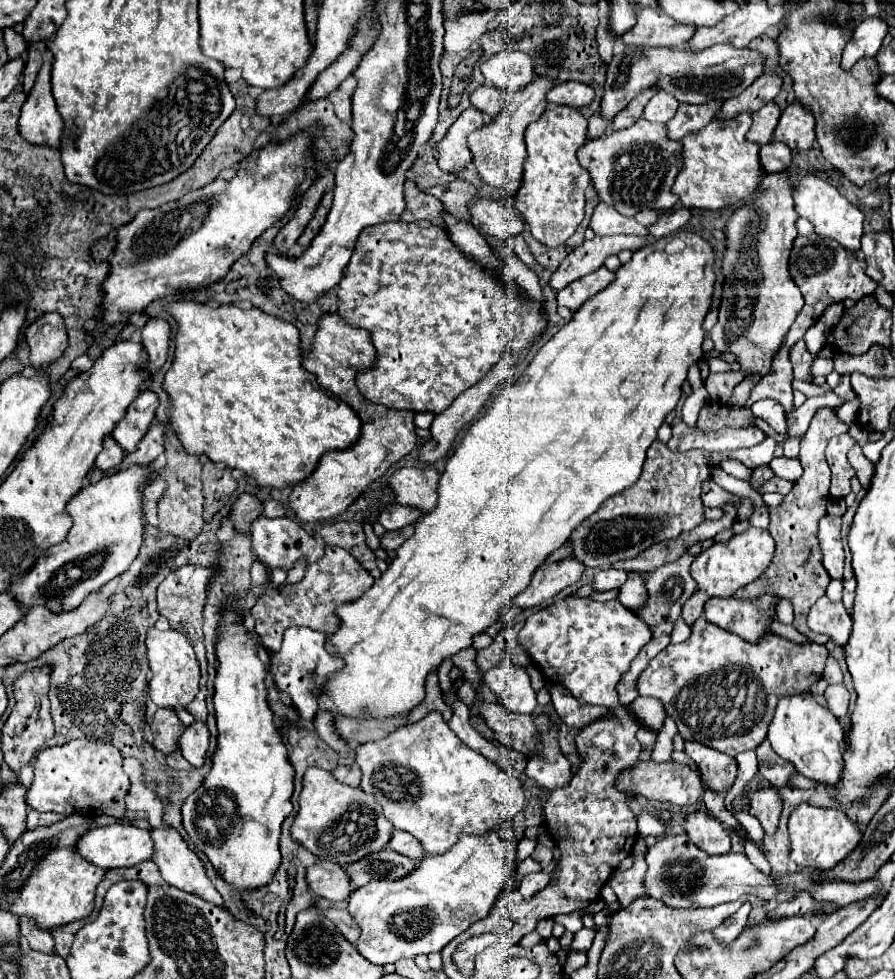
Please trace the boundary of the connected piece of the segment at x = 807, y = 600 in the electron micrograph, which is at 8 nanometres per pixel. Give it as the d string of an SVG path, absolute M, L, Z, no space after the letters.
M820 407L812 423L806 431L806 435L800 441L800 463L804 467L804 475L794 483L794 489L784 497L784 503L776 509L770 509L770 535L776 541L776 553L768 569L752 583L748 583L744 589L736 593L736 599L756 599L764 593L774 597L774 605L778 605L782 599L788 599L794 607L794 627L810 639L810 643L826 643L826 635L812 633L806 625L806 615L810 607L826 593L826 587L830 583L830 575L826 573L822 564L822 553L818 541L818 523L820 517L826 515L826 503L828 503L828 489L830 489L830 469L824 459L824 447L834 435L848 433L848 427L836 419L834 409Z

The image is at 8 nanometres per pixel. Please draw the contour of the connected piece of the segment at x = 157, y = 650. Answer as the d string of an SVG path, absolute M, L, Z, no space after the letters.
M152 627L148 631L146 647L148 647L148 661L152 671L148 681L148 697L158 707L166 707L166 709L178 709L192 703L200 687L200 663L188 639L180 631L174 629L158 631L156 627Z

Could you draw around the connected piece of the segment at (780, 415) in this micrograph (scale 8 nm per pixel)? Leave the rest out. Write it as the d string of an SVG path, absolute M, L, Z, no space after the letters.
M762 399L762 401L756 401L750 411L764 419L778 435L780 435L784 440L788 439L788 427L786 427L786 417L784 417L784 409L780 403L772 401L772 399Z

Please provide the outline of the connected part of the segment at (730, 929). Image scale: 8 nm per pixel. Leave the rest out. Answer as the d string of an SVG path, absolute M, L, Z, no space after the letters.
M750 903L742 905L742 909L738 909L734 915L730 915L722 925L712 929L712 935L720 943L730 943L732 939L736 939L744 931L744 927L748 925L748 913L750 913L750 909L752 909Z

